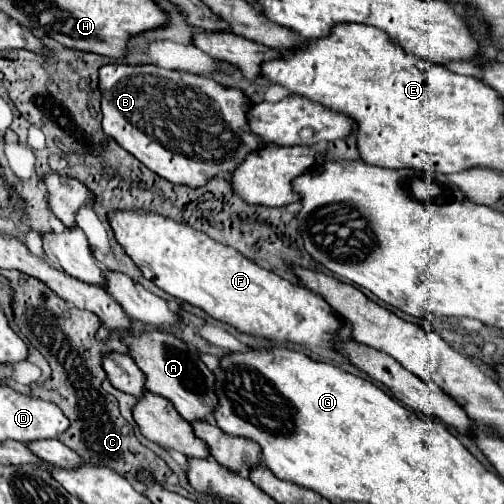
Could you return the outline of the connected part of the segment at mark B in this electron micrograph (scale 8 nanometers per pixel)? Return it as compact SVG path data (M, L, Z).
M107 64L99 70L99 90L103 94L103 132L117 140L121 148L131 152L149 170L173 184L185 184L189 188L201 188L215 176L229 178L247 154L261 148L259 136L249 130L247 108L251 100L239 88L227 88L219 82L187 72L165 70L159 66L129 66Z

